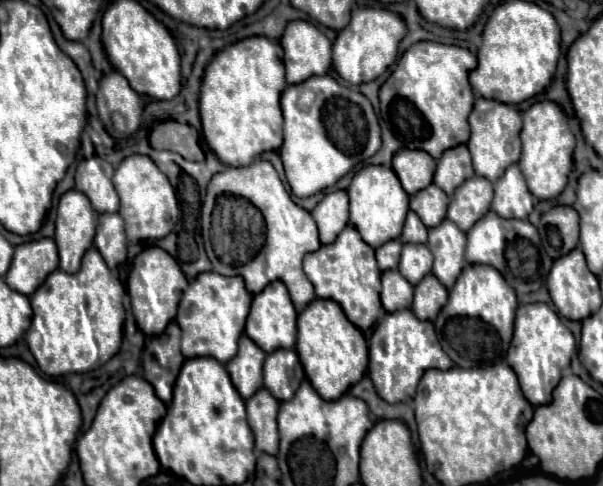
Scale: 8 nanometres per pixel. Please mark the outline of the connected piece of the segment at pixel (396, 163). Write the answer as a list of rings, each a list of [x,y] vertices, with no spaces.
[[[402,148],[394,154],[392,168],[400,178],[404,190],[412,196],[432,184],[436,162],[430,154],[424,154],[424,150]]]

